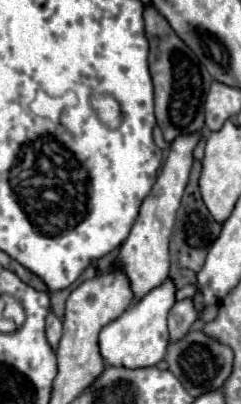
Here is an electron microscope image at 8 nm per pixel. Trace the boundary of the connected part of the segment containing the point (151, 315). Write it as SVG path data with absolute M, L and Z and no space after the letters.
M171 278L163 280L163 284L149 290L139 302L129 306L119 318L109 322L101 330L99 344L107 364L125 366L125 368L145 368L145 366L155 366L159 360L163 360L169 344L167 314L175 304L175 292L177 292L175 282Z

